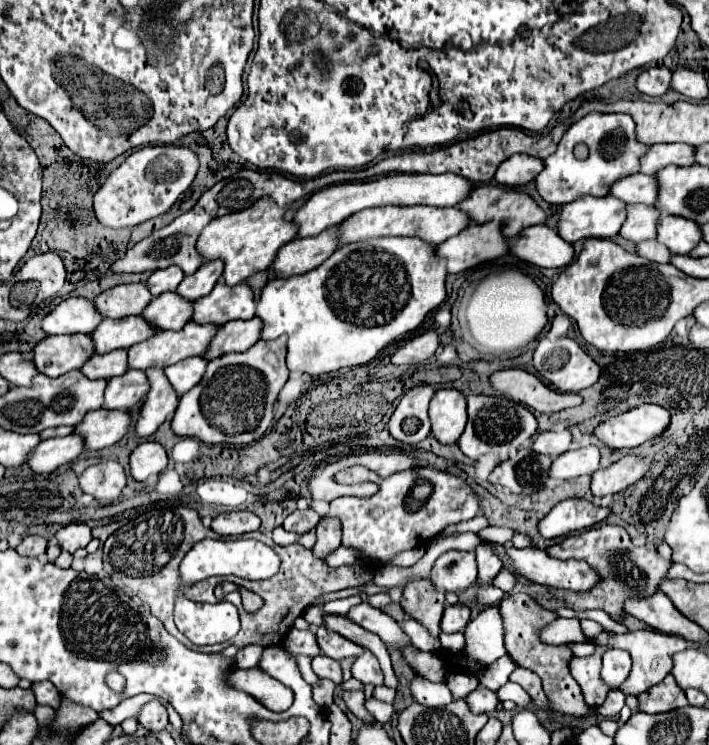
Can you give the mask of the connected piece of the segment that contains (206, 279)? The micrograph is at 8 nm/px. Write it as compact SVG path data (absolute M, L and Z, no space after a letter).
M212 261L212 263L200 265L200 269L194 275L188 275L182 279L176 293L180 293L180 297L184 297L188 301L196 301L198 297L204 297L206 293L212 291L212 287L222 277L222 269L224 269L222 261Z

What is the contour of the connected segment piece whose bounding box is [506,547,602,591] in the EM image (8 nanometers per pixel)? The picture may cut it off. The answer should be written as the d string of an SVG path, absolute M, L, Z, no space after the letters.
M508 547L506 553L512 559L518 575L540 585L570 591L592 591L592 587L602 583L596 569L592 569L586 561L554 559L548 557L546 551L536 547L534 549Z

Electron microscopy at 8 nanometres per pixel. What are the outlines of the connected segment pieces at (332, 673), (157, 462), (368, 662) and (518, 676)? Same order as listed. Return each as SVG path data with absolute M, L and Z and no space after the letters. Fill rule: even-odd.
M316 655L312 659L312 669L314 673L320 677L320 679L330 679L334 681L336 685L342 683L342 667L338 661L332 661L330 657L324 657L324 655Z
M140 443L130 455L130 473L136 481L146 481L152 475L160 475L166 465L166 449L160 443Z
M368 651L356 659L356 663L352 665L352 675L354 675L354 679L358 679L362 683L370 683L370 685L380 685L382 683L380 665L378 665L376 657Z
M516 667L516 669L514 669L514 673L510 675L510 681L514 681L514 683L522 685L522 687L524 687L524 691L532 697L532 701L534 701L534 705L536 705L536 707L544 709L546 713L552 713L552 711L548 709L548 701L546 701L546 695L544 695L544 691L542 691L540 677L538 677L536 673L532 673L532 671L524 669L524 667Z

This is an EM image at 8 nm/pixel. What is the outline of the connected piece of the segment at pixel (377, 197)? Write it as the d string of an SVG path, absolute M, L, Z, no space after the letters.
M396 173L384 175L380 179L368 183L336 183L328 185L314 195L296 211L292 223L298 227L298 237L316 237L324 229L342 223L346 217L368 209L368 207L384 207L384 205L438 205L438 207L454 207L458 205L474 185L458 175L444 173L444 175L410 175L410 173Z

